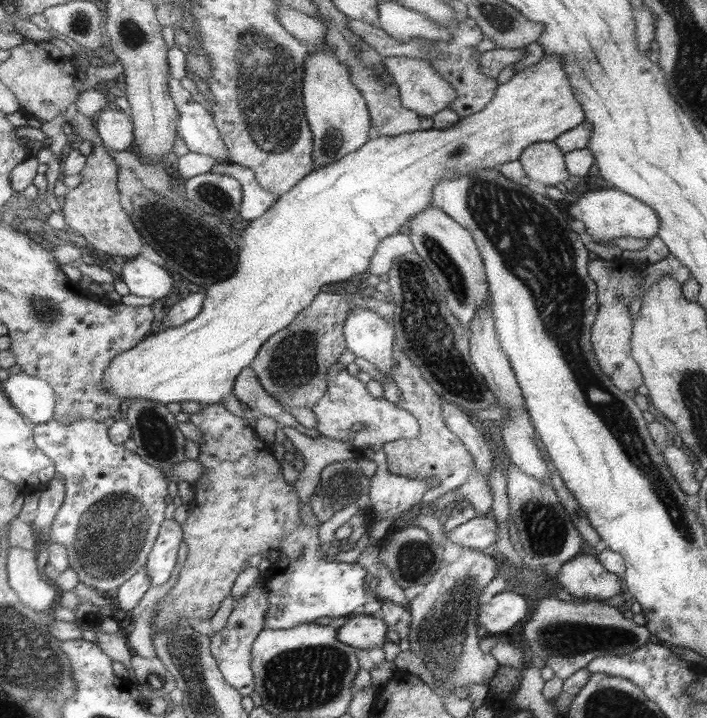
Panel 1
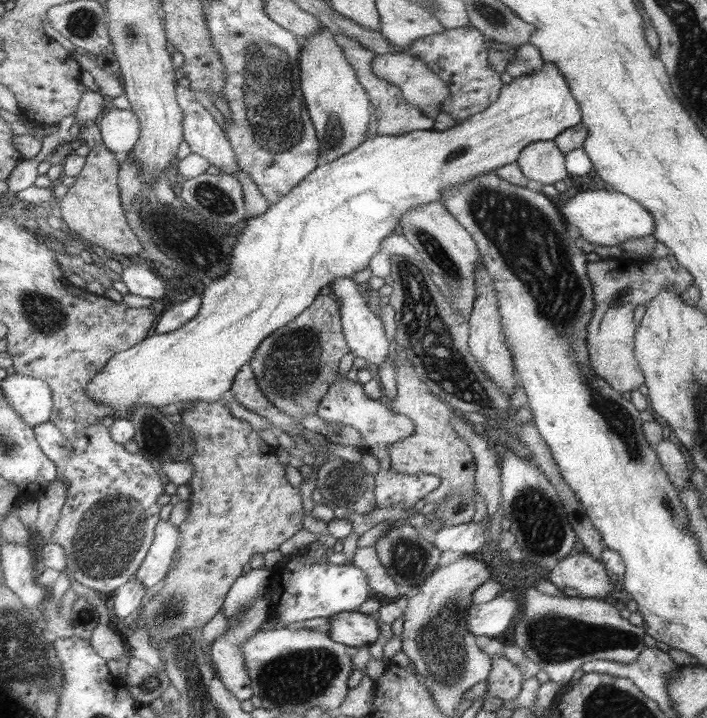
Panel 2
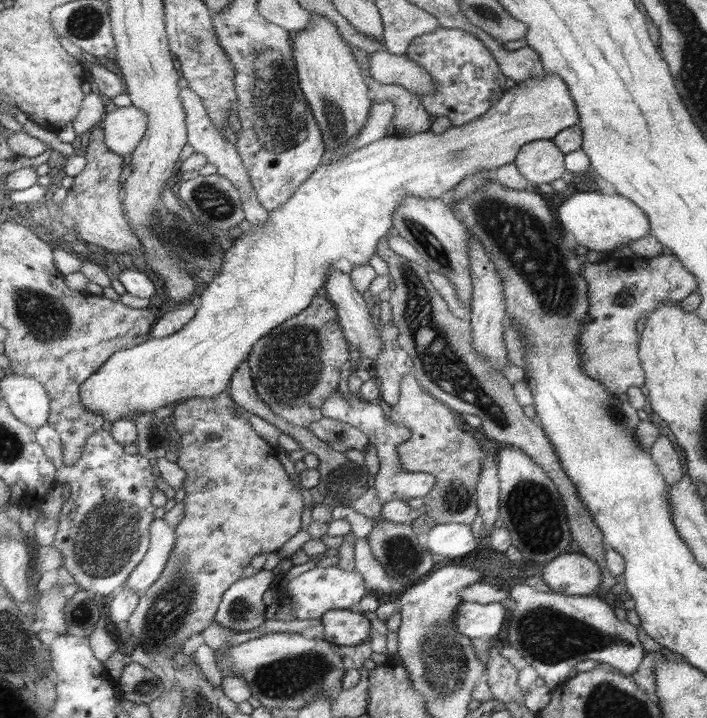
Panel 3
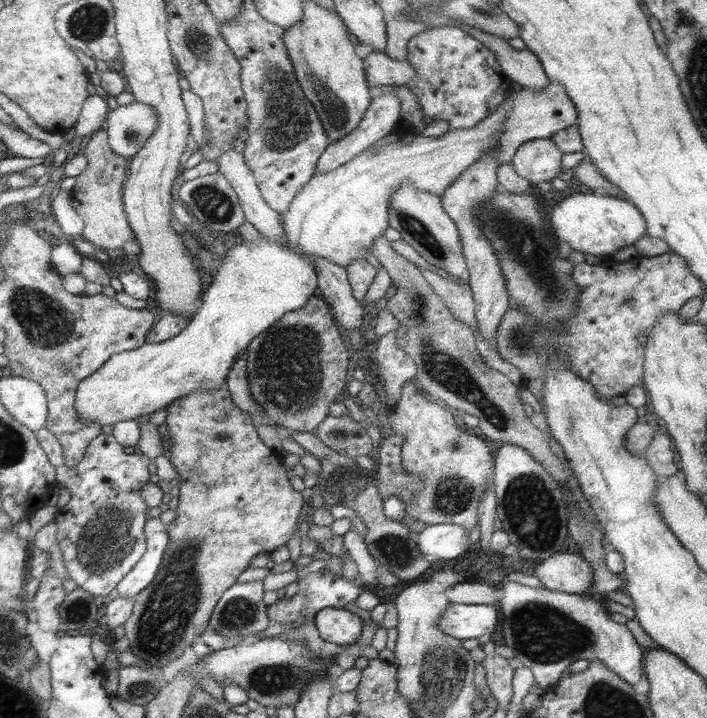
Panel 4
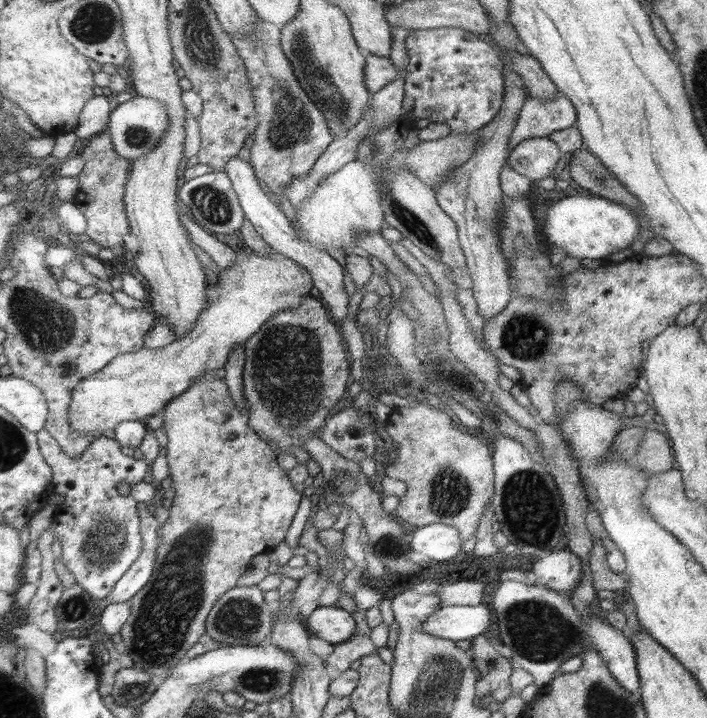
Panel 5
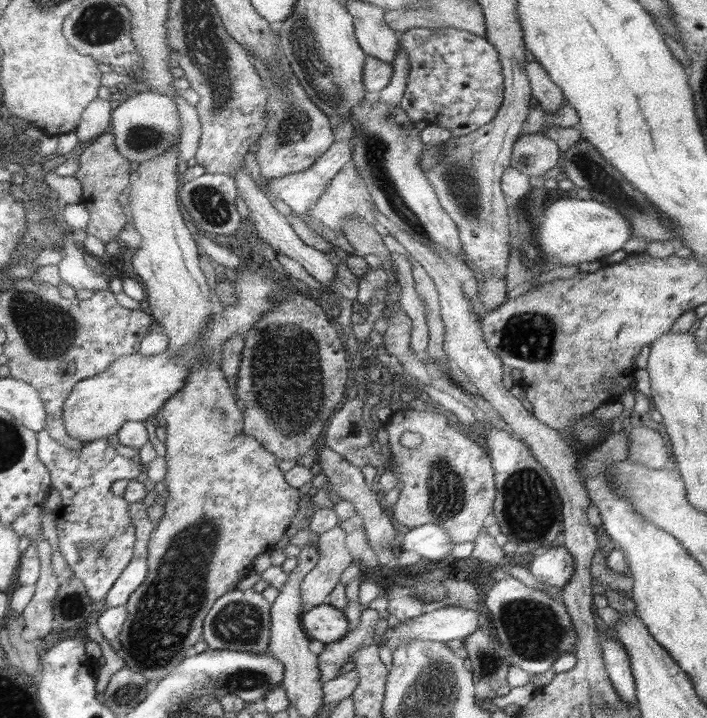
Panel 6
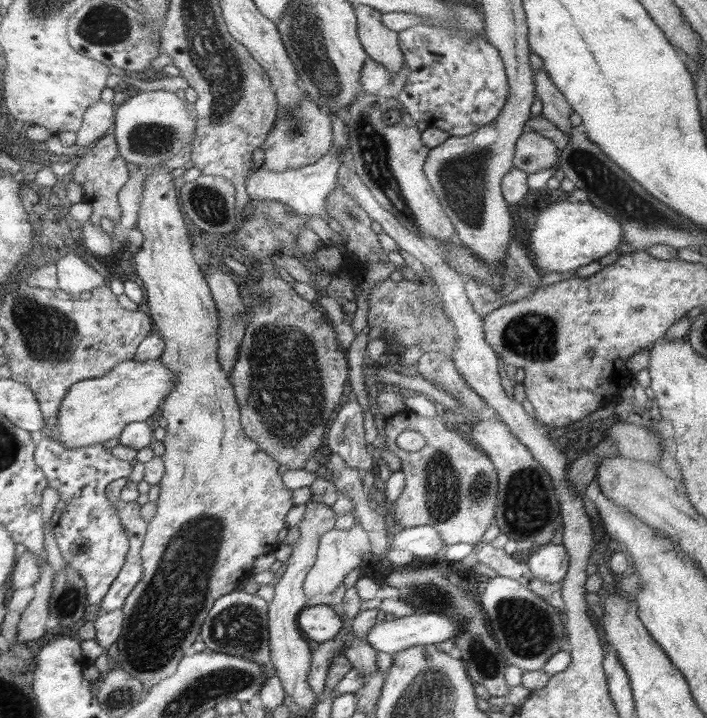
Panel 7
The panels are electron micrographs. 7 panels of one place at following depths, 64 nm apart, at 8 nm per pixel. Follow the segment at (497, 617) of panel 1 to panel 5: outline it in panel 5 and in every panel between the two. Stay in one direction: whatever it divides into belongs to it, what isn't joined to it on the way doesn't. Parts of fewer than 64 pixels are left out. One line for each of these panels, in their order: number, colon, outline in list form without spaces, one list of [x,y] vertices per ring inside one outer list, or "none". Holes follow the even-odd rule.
2: [[[497,596],[493,598],[493,602],[475,604],[471,608],[469,628],[475,634],[475,638],[487,636],[493,640],[495,636],[505,632],[505,628],[513,622],[519,610],[521,610],[521,604],[515,598]]]
3: [[[495,600],[493,604],[465,602],[459,608],[459,618],[455,618],[453,622],[471,640],[479,640],[479,638],[491,640],[503,630],[505,616],[509,616],[507,602],[495,602]]]
4: [[[453,604],[441,620],[441,630],[457,640],[487,640],[499,624],[499,604]]]
5: [[[491,604],[483,606],[443,606],[441,612],[433,614],[425,622],[429,634],[441,636],[445,640],[475,642],[493,622]]]

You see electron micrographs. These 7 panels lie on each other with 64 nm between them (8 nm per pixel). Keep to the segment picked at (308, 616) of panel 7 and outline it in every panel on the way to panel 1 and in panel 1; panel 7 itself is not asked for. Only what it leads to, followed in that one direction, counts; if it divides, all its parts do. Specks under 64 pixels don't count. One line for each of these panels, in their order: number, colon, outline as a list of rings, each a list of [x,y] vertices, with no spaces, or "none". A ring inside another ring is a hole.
1: [[[355,616],[343,624],[339,630],[339,642],[355,648],[355,650],[383,650],[389,632],[387,620],[381,616]]]
2: [[[361,610],[357,612],[341,612],[331,618],[331,638],[337,644],[345,644],[347,648],[369,648],[377,644],[381,638],[379,630],[381,620],[375,616],[367,616]]]
3: [[[333,610],[323,616],[325,634],[323,638],[335,646],[359,646],[363,642],[373,642],[375,632],[371,632],[371,620],[361,610]]]
4: [[[325,608],[317,614],[315,624],[321,638],[335,646],[353,646],[361,640],[363,618],[341,608]]]
5: [[[323,606],[309,618],[309,630],[331,646],[345,644],[357,636],[357,620],[351,612],[335,606]]]
6: [[[329,602],[319,608],[313,608],[309,614],[305,614],[303,624],[313,640],[323,642],[327,646],[331,642],[343,640],[349,634],[347,632],[349,630],[347,616],[343,614],[343,610],[331,606]]]

